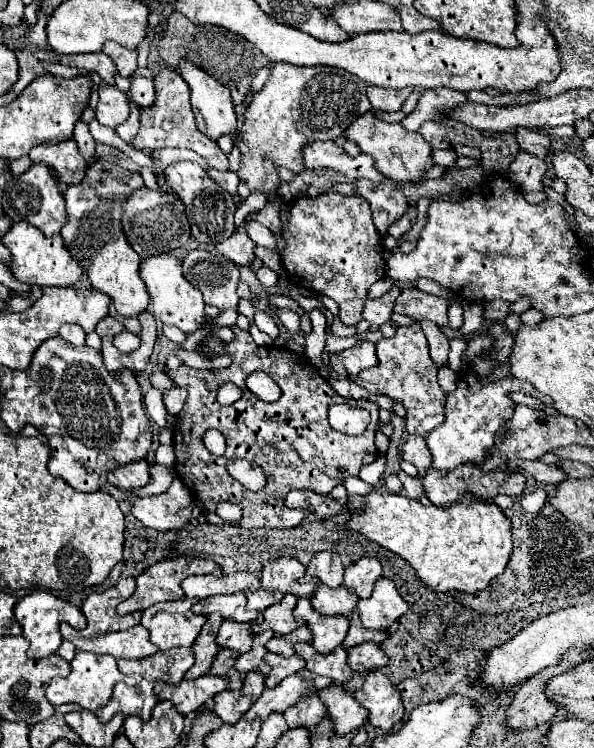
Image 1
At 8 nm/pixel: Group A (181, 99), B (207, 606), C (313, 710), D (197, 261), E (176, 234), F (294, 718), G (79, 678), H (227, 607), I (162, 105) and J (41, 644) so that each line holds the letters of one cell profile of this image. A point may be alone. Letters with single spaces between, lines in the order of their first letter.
A I
B H
C F
D
E
G
J

